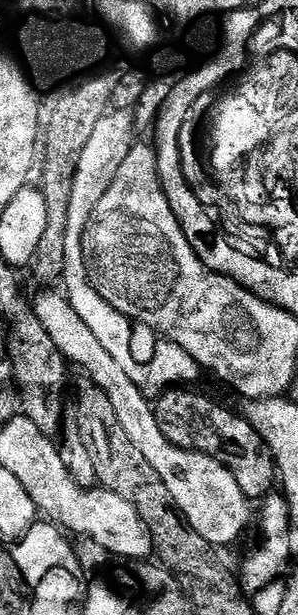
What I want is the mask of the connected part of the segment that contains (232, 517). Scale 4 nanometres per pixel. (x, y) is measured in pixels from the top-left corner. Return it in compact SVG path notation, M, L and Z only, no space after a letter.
M39 291L33 299L33 308L41 327L49 333L57 351L67 363L84 369L86 380L97 383L105 395L109 395L109 403L113 403L113 411L117 411L117 419L121 419L121 427L125 427L125 435L145 459L149 459L153 471L161 475L161 483L169 487L169 495L173 495L175 506L183 513L188 525L201 535L213 547L231 545L247 529L251 521L252 502L244 493L240 478L230 468L222 465L218 456L197 453L193 449L182 449L173 444L161 431L155 418L152 402L148 400L139 385L121 369L109 352L101 347L96 336L86 327L85 319L59 293Z

